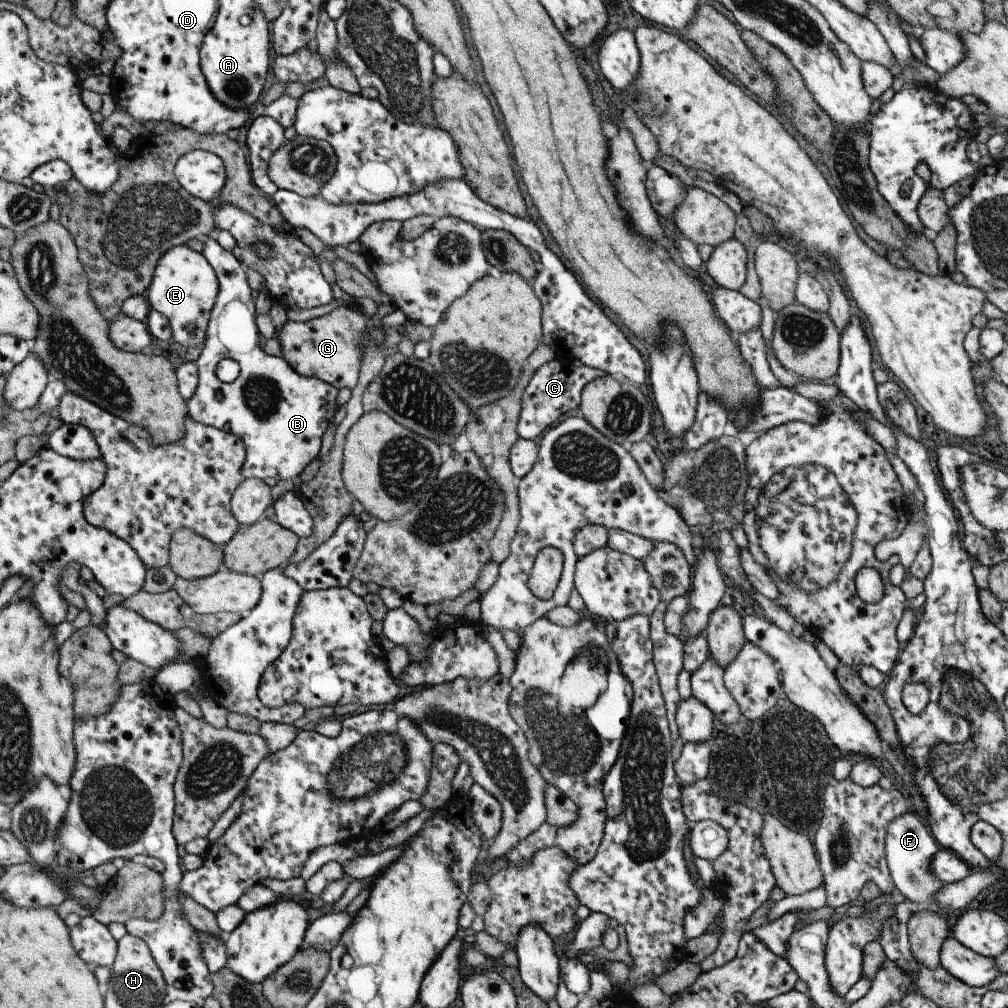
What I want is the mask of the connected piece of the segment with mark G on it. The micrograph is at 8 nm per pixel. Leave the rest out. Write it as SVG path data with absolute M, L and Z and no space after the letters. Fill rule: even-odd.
M343 305L332 312L306 322L288 320L280 330L275 329L271 316L266 313L255 318L260 340L278 339L282 358L303 377L316 377L337 389L353 389L359 381L363 352L359 339L368 334L368 318L354 308Z

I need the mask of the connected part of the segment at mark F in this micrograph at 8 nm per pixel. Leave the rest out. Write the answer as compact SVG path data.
M908 812L892 819L887 828L885 838L886 862L895 888L906 899L916 903L920 908L938 911L946 920L949 920L951 911L949 909L940 909L933 899L933 896L945 886L931 871L931 860L941 848L930 832L929 827L916 813Z

